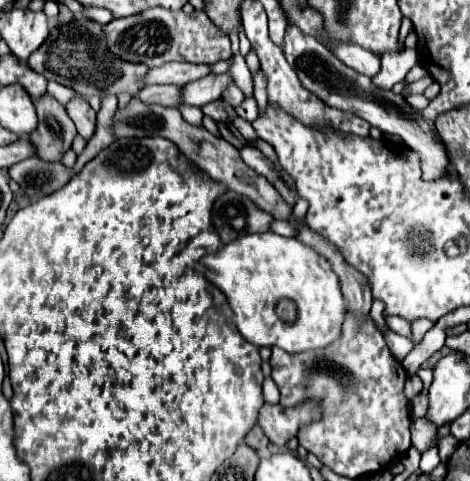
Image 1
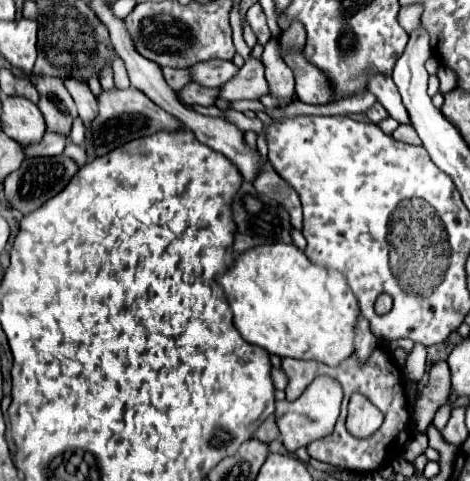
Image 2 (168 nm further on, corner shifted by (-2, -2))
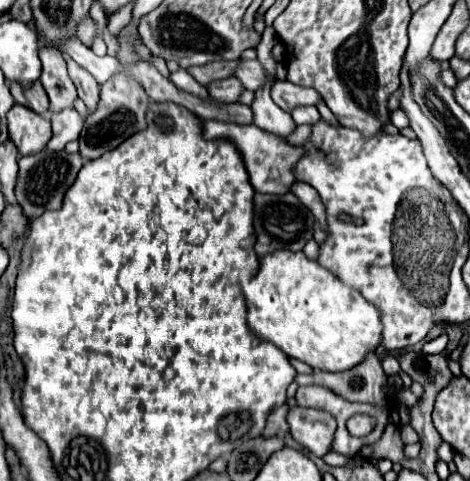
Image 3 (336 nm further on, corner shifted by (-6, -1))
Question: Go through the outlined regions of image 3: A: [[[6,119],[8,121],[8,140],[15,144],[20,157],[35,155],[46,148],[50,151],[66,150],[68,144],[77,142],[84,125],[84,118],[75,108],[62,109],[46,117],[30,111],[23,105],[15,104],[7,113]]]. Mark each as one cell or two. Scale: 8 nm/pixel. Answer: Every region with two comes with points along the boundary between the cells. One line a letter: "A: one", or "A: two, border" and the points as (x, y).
A: two, border (49, 117), (51, 136), (45, 145), (46, 147)

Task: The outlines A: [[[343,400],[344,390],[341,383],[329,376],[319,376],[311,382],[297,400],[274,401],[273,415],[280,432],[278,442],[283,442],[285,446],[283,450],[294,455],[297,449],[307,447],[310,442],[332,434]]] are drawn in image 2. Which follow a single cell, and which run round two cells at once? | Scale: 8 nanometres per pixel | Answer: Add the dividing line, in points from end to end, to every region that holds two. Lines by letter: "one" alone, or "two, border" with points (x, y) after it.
A: one

